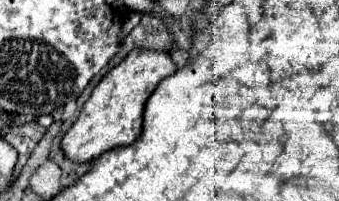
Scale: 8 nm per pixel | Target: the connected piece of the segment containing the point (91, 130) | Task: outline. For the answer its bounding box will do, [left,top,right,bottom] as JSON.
[61,47,177,161]

